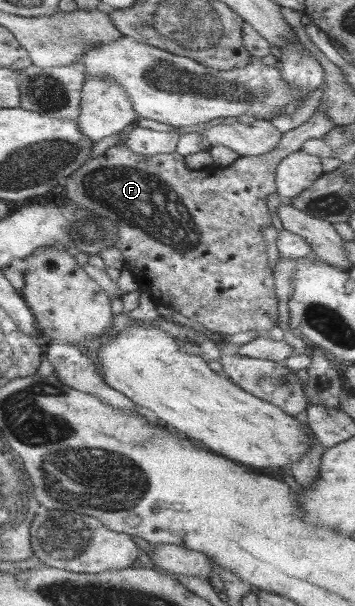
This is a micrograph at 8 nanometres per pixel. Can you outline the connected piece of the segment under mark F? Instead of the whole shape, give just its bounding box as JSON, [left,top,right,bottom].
[65,106,331,336]

